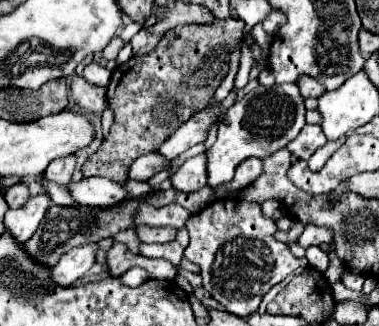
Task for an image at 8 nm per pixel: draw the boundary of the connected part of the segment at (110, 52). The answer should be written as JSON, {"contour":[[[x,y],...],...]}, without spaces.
{"contour":[[[115,36],[115,38],[113,38],[113,40],[111,40],[107,46],[105,46],[103,58],[105,58],[105,60],[115,60],[121,48],[123,48],[123,40],[121,40],[119,36]]]}

